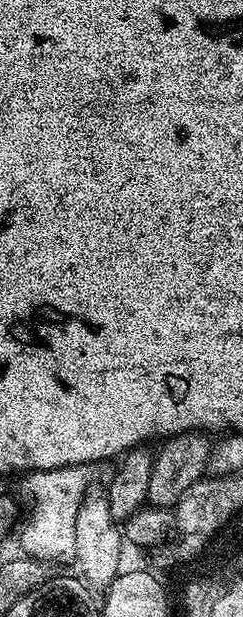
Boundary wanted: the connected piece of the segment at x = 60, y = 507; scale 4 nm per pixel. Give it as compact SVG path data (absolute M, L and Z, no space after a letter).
M68 467L68 475L60 475L58 469L49 471L29 471L23 476L20 491L32 502L32 516L19 528L20 548L23 554L31 559L43 559L46 563L59 565L75 560L74 535L68 519L68 499L76 497L80 483L76 483L74 471Z

